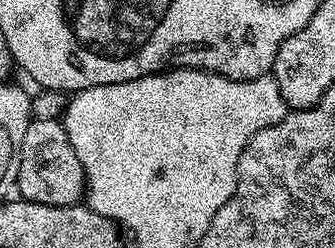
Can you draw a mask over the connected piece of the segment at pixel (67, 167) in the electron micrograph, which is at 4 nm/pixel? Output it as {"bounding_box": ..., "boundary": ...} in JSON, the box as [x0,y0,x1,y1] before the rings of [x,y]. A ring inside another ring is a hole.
{"bounding_box":[17,117,87,206],"boundary":[[[32,117],[29,128],[25,128],[25,140],[17,155],[17,194],[20,199],[49,204],[50,206],[73,206],[82,203],[87,188],[87,177],[81,160],[77,160],[77,152],[73,152],[73,144],[69,144],[69,136],[65,132],[62,121],[55,118]]]}

